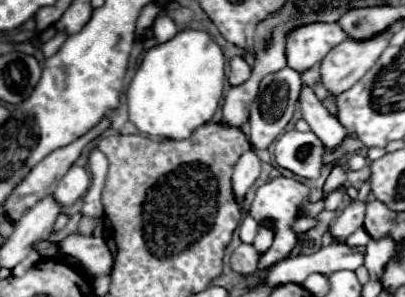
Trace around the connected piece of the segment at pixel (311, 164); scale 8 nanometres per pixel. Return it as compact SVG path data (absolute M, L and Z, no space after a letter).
M297 129L285 131L275 141L275 161L279 167L285 167L301 177L317 179L321 173L323 143L317 135L301 133Z

